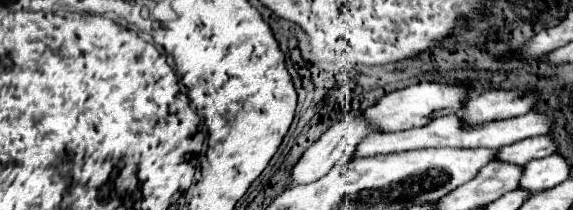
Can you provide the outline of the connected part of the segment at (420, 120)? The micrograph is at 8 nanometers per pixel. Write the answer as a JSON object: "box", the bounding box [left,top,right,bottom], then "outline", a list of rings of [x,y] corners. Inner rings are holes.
{"box":[361,83,465,133],"outline":[[[417,83],[417,85],[405,87],[401,91],[387,93],[373,107],[363,111],[361,119],[369,119],[369,123],[373,123],[373,127],[381,127],[381,133],[405,131],[405,129],[413,129],[413,127],[423,127],[437,117],[457,113],[463,107],[463,99],[465,99],[463,87],[441,85],[441,83]]]}

